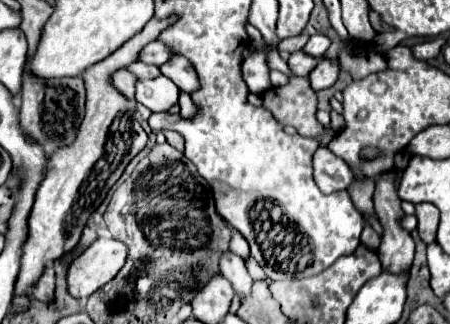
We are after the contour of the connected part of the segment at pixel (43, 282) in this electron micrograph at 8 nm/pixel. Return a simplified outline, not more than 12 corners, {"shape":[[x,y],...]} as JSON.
{"shape":[[49,263],[33,289],[41,303],[55,299],[55,271]]}

